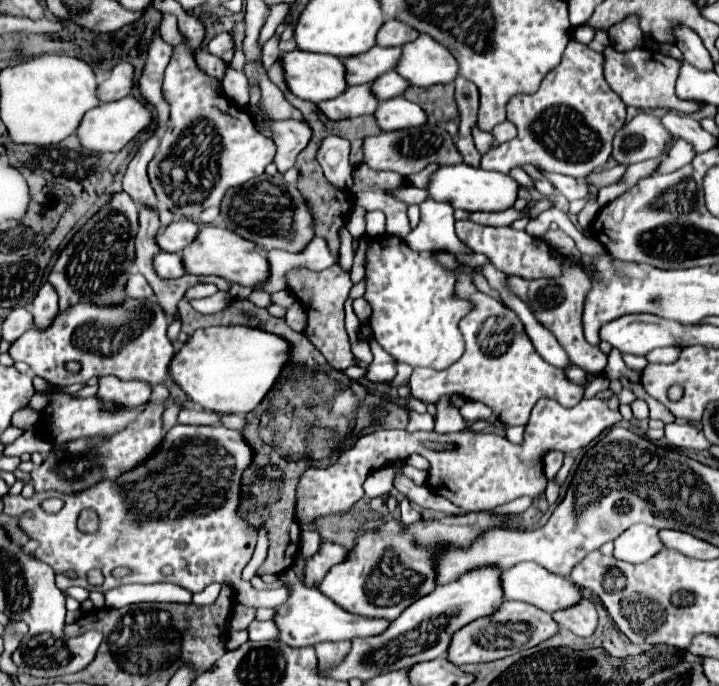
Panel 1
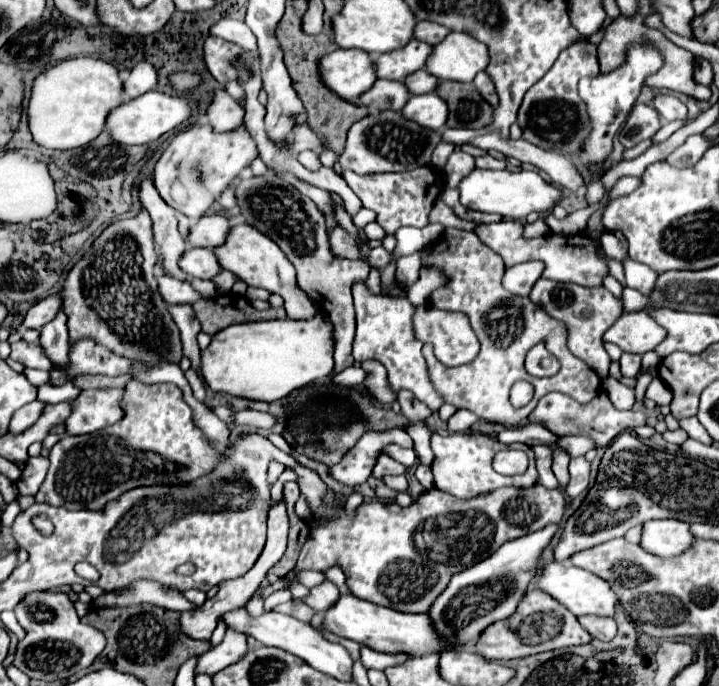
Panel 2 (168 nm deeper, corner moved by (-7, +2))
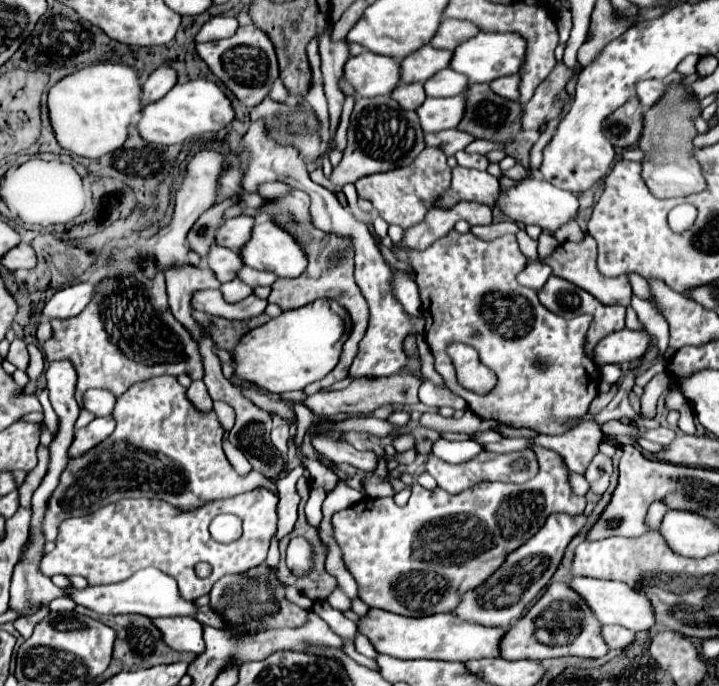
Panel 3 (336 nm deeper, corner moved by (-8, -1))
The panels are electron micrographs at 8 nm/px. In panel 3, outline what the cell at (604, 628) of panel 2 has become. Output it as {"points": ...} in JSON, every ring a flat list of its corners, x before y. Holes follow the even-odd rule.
{"points":[[604,625,602,635,604,635,610,649,622,649,624,651,626,647,630,647,634,643,634,631,624,629,620,625]]}

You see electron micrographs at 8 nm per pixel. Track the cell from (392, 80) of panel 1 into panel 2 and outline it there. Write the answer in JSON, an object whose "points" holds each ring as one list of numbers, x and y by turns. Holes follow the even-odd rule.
{"points":[[417,70,415,74,409,74,405,78,405,86,407,90,411,90,411,94,427,94,427,92,433,92,435,86,437,86,437,78,427,74,425,70]]}

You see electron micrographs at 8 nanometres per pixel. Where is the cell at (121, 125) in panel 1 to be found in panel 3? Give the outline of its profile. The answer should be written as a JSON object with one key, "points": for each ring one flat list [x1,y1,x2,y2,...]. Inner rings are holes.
{"points":[[196,79,184,85,176,85,168,93,168,97,152,105,146,105,142,113,144,115,138,123,140,135,146,141,158,145,176,145,176,143,184,143,186,139,198,137,202,133,218,133,220,129,224,129,234,121,234,109,230,99,214,81,208,79]]}

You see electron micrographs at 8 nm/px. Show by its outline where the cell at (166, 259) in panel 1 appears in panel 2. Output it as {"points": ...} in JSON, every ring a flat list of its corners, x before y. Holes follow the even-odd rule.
{"points":[[209,248,187,250,183,254,183,258,179,258,179,268,189,276,197,276,197,278,205,278,205,280,213,278,221,272,221,268]]}

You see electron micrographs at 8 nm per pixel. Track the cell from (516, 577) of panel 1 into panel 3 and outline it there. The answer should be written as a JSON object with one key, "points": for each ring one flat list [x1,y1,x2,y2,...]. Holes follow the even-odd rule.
{"points":[[574,577,570,581,570,587,574,591,578,591,586,603,590,605,590,609,596,613,598,621,604,625,622,625,630,631,648,631,656,625,656,617,654,617,654,609,652,603,648,601,648,597,644,597,642,593,638,593,636,589,620,583,620,581,602,581,602,579,590,579,590,577]]}

